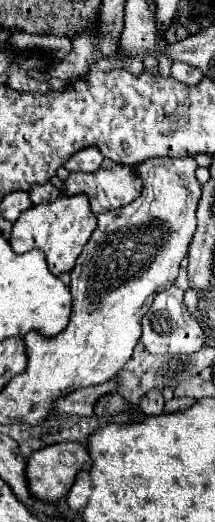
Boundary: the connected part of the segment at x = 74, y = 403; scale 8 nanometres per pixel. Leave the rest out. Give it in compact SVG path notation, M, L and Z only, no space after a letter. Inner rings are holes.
M116 380L104 382L100 386L92 386L92 388L82 388L82 390L74 390L72 394L66 394L62 398L56 398L54 402L54 414L56 416L64 416L64 414L78 414L78 416L92 416L92 408L94 402L116 390Z

